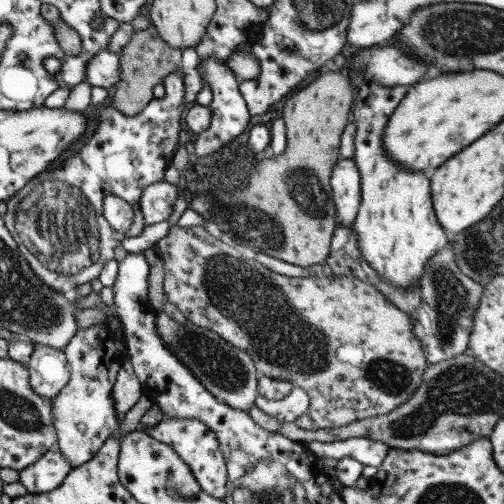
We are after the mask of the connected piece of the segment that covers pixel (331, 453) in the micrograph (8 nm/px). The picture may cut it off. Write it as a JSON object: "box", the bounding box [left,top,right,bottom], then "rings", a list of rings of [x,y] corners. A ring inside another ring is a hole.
{"box":[306,436,390,467],"rings":[[[362,436],[336,440],[335,442],[328,439],[322,439],[319,442],[311,441],[306,444],[306,447],[319,458],[327,457],[337,460],[341,457],[351,457],[363,466],[374,467],[379,466],[390,449],[389,445],[385,445],[381,441]]]}

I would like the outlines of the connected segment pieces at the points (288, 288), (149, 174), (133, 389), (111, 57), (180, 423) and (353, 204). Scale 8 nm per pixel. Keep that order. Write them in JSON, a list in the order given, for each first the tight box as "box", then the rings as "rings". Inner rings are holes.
[{"box":[153,225,427,429],"rings":[[[173,225],[153,250],[163,261],[165,299],[178,314],[249,355],[259,375],[285,380],[304,390],[309,398],[307,415],[315,429],[387,414],[419,387],[427,362],[412,334],[413,320],[373,286],[344,275],[294,278],[276,274],[255,260],[243,260],[235,247],[219,241],[202,226]]]},{"box":[5,68,186,298],"rings":[[[181,68],[165,76],[162,85],[164,96],[149,101],[135,115],[123,115],[111,104],[90,108],[88,112],[91,114],[91,134],[81,140],[81,146],[73,152],[73,156],[69,156],[60,166],[55,166],[52,170],[45,169],[35,175],[5,202],[5,229],[12,237],[18,254],[25,258],[27,267],[47,289],[55,290],[68,298],[74,297],[74,290],[78,285],[98,278],[103,265],[112,259],[113,250],[121,245],[121,241],[142,232],[145,224],[142,222],[138,204],[141,193],[145,186],[163,179],[165,168],[170,164],[177,146],[183,141],[180,116],[184,114],[186,107],[183,105],[185,87]],[[107,195],[117,196],[131,205],[134,216],[126,232],[113,230],[103,219],[102,199]]]},{"box":[113,358,142,423],"rings":[[[123,358],[118,368],[115,383],[113,383],[113,402],[115,402],[115,416],[117,422],[121,423],[123,416],[131,410],[131,406],[137,402],[142,394],[141,385],[137,380],[132,367],[127,359]]]},{"box":[85,49,119,88],"rings":[[[99,49],[85,65],[85,82],[91,87],[111,88],[119,81],[119,73],[118,55]]]},{"box":[137,417,227,499],"rings":[[[169,417],[162,418],[151,427],[137,427],[137,430],[143,431],[153,440],[173,448],[173,452],[189,467],[193,479],[199,484],[201,491],[216,499],[222,499],[225,496],[227,484],[225,459],[223,459],[223,453],[219,451],[215,433],[205,423],[201,423],[195,417],[193,419]]]},{"box":[330,159,360,227],"rings":[[[342,159],[330,172],[331,200],[336,227],[352,227],[360,204],[360,176],[352,159]]]}]

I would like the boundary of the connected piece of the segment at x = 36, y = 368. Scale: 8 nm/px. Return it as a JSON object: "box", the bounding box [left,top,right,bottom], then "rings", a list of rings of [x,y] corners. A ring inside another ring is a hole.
{"box":[27,343,69,399],"rings":[[[34,343],[27,361],[27,382],[45,399],[55,397],[69,380],[66,358],[61,349]]]}

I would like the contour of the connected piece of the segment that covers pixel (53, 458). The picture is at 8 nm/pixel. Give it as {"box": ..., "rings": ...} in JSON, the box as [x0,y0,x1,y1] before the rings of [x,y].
{"box":[18,451,71,494],"rings":[[[45,451],[33,464],[18,471],[18,484],[27,494],[43,494],[57,488],[71,466],[60,451]]]}

